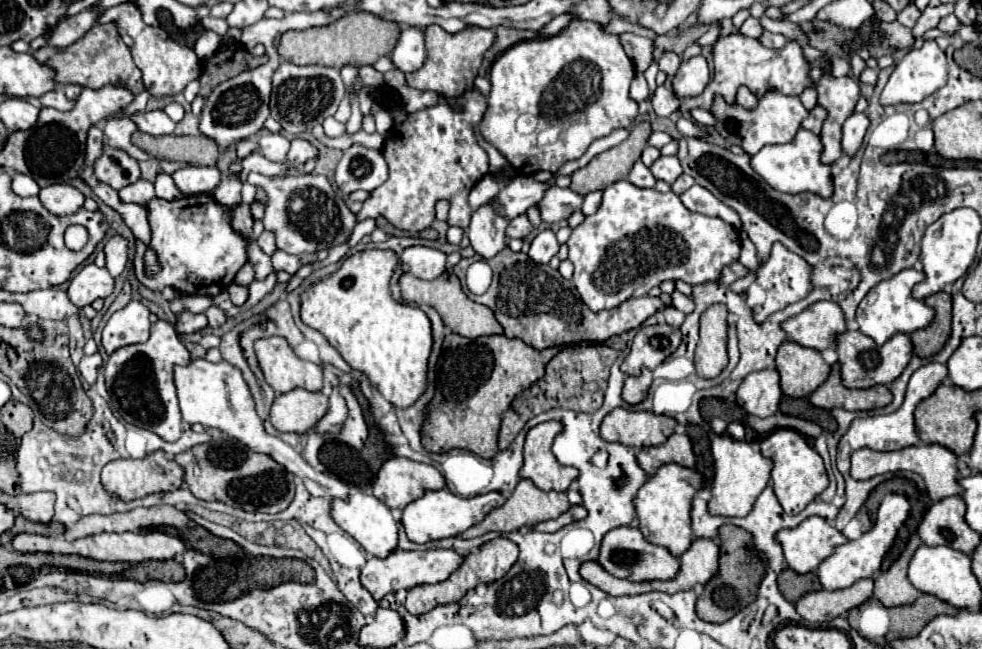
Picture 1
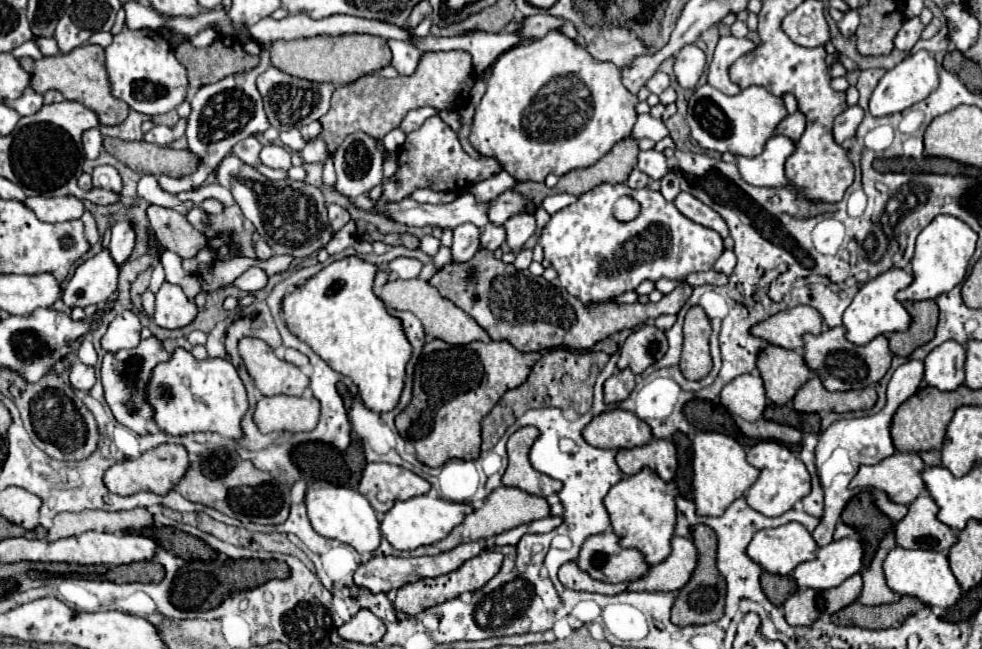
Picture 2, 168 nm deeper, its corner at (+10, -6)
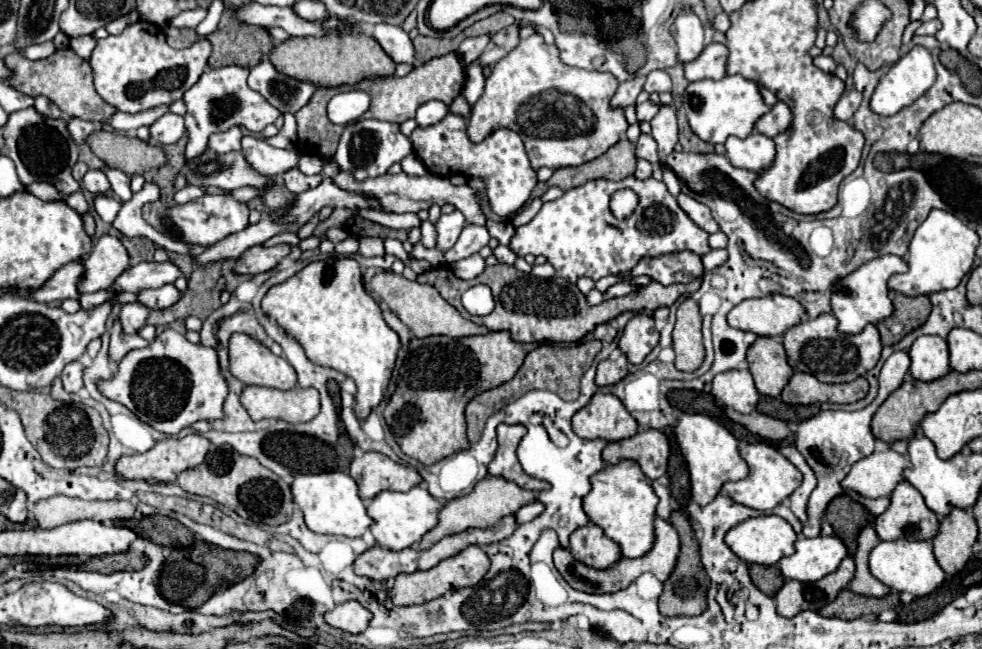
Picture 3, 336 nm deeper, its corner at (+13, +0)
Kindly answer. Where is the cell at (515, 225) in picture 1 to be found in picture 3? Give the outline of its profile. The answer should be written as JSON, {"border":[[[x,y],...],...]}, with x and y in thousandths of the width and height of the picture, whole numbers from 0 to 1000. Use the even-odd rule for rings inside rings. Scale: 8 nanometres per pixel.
{"border":[[[475,347],[473,356],[468,359],[468,368],[464,371],[464,378],[456,387],[452,387],[452,399],[456,405],[464,405],[481,390],[487,390],[493,378],[497,378],[499,371],[499,359],[495,350],[489,347]]]}

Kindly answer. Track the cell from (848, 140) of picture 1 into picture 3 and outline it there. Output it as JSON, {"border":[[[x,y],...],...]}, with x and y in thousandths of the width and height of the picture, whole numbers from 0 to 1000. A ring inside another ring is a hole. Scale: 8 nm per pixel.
{"border":[[[872,137],[862,140],[862,143],[855,149],[855,156],[851,159],[849,180],[851,180],[853,186],[864,186],[864,183],[868,183],[868,177],[874,171],[876,159],[878,159],[878,143],[874,143]]]}

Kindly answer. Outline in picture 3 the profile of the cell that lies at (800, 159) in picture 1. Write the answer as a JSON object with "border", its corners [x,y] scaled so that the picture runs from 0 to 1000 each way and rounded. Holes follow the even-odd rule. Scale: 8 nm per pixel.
{"border":[[[770,202],[766,205],[766,211],[760,211],[760,214],[741,211],[739,242],[743,242],[743,251],[747,257],[774,267],[786,257],[790,242],[790,223],[784,211]]]}

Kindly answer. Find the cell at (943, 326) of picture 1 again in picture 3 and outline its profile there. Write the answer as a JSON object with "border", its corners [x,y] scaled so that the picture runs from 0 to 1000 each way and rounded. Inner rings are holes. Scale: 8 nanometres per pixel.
{"border":[[[908,448],[906,461],[910,467],[910,485],[892,501],[898,519],[898,532],[912,532],[927,510],[941,501],[949,479],[949,467],[943,455],[925,458]]]}

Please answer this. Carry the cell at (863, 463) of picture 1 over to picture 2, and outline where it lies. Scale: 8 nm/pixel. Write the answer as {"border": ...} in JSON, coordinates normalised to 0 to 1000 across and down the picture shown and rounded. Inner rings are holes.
{"border":[[[911,695],[907,704],[899,707],[893,716],[879,716],[875,723],[875,729],[869,735],[869,741],[865,744],[865,750],[867,753],[895,753],[895,757],[901,757],[903,760],[905,772],[926,778],[928,772],[932,772],[934,763],[942,760],[940,738],[938,738],[938,726],[940,723],[942,723],[942,713],[938,710],[938,704],[934,698],[918,698],[918,695]]]}

